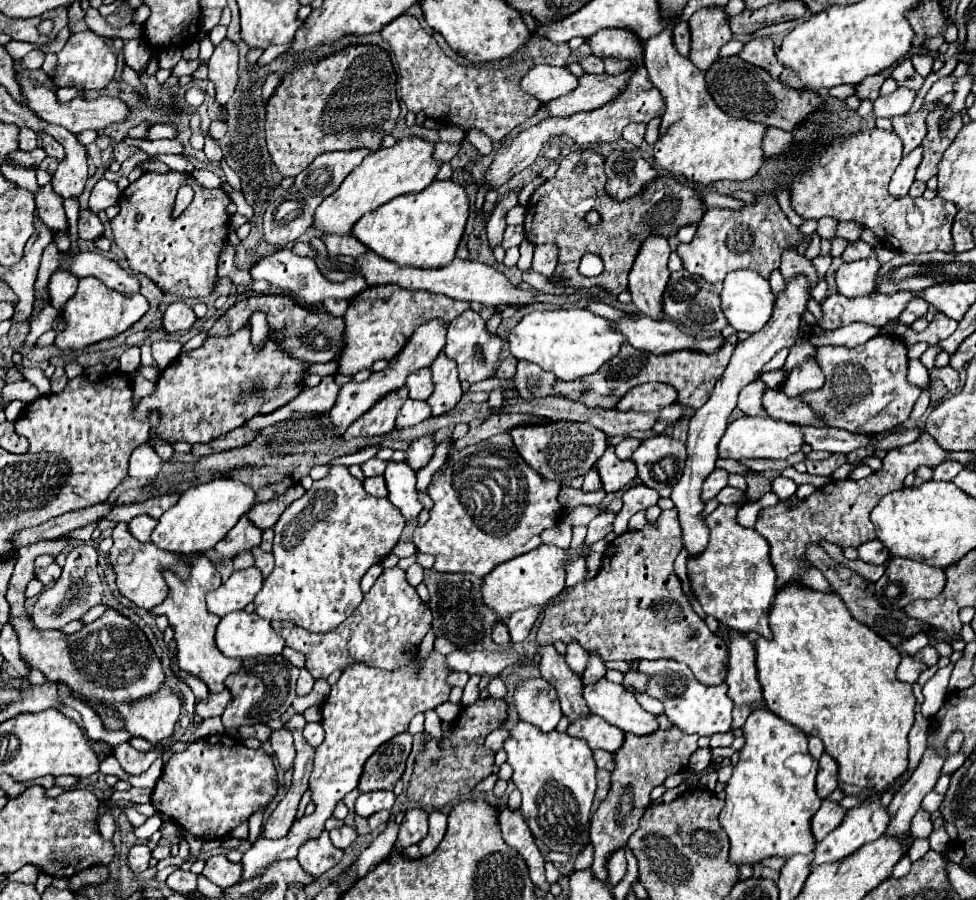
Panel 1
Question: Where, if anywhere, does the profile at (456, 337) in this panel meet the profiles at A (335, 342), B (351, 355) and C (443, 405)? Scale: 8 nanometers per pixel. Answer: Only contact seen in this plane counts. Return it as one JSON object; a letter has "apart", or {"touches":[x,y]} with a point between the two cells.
{"A":"apart","B":{"touches":[459,314]},"C":{"touches":[454,362]}}

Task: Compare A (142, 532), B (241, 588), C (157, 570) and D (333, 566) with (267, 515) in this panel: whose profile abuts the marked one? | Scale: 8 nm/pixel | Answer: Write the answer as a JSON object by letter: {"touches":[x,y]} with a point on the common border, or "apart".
{"A":"apart","B":"apart","C":"apart","D":{"touches":[286,507]}}

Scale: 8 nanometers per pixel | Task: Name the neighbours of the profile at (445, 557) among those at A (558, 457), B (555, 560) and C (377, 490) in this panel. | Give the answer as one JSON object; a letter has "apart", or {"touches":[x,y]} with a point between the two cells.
{"A":{"touches":[529,465]},"B":{"touches":[511,559]},"C":"apart"}

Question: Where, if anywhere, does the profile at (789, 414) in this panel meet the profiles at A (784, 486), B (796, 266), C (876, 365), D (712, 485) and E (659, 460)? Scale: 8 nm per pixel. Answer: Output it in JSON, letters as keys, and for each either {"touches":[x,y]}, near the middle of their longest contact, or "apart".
{"A":"apart","B":"apart","C":{"touches":[813,411]},"D":"apart","E":"apart"}

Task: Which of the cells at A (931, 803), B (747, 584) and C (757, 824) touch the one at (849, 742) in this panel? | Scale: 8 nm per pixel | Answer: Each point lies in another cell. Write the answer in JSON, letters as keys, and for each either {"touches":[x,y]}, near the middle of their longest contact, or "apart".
{"A":"apart","B":{"touches":[768,619]},"C":{"touches":[786,721]}}

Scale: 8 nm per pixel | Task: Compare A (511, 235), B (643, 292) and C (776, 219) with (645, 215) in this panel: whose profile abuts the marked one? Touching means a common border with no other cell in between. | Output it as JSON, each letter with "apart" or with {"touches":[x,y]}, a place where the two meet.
{"A":{"touches":[524,231]},"B":{"touches":[637,255]},"C":{"touches":[702,216]}}

